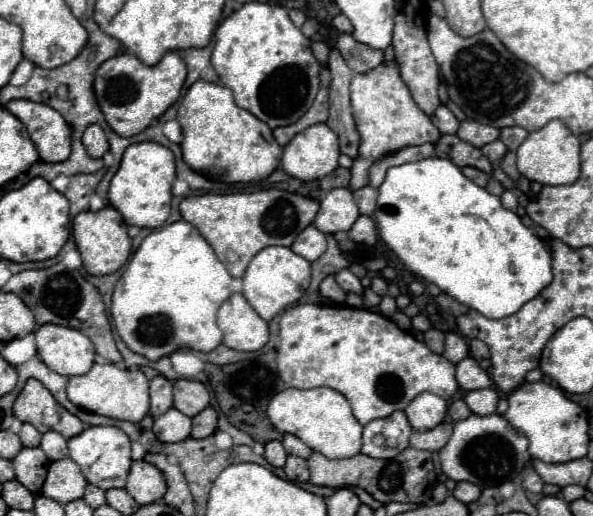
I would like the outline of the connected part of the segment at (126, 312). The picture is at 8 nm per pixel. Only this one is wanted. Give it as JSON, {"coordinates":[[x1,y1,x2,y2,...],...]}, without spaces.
{"coordinates":[[179,220,151,232,131,256,113,292,111,316,127,348,147,360,161,360,179,348,211,352,225,338,215,322,217,310,234,292,243,294,243,280,231,278,197,228]]}

